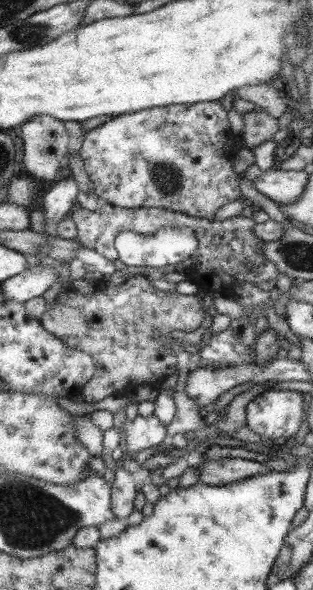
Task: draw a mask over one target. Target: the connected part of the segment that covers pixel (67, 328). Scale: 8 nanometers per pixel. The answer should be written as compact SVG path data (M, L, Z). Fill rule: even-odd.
M54 301L51 308L38 316L39 323L47 332L53 334L59 340L63 337L81 337L89 331L85 316L71 306L63 306Z

